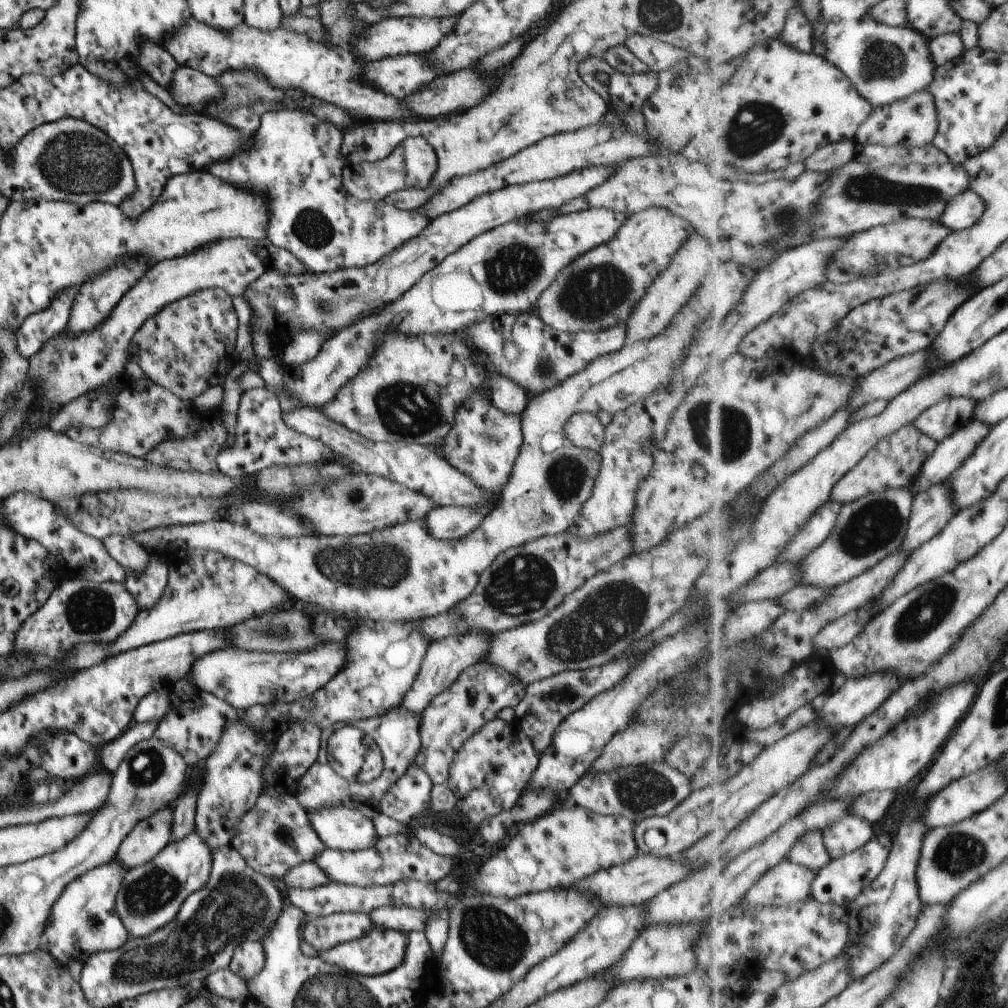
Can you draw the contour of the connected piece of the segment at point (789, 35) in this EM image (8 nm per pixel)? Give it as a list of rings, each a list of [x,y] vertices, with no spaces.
[[[800,4],[799,7],[795,7],[790,12],[786,29],[782,32],[781,36],[792,47],[811,54],[815,48],[814,28],[814,24],[807,18]]]

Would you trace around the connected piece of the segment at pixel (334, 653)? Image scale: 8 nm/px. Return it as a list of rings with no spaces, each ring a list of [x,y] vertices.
[[[324,642],[301,652],[282,653],[225,647],[197,659],[192,664],[188,676],[192,678],[196,689],[211,693],[242,713],[257,704],[291,703],[309,698],[342,669],[345,654],[344,644],[339,642],[331,642],[331,644]]]

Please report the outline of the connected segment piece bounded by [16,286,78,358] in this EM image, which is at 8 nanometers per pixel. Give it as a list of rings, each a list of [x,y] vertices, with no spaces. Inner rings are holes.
[[[70,286],[57,293],[53,300],[38,312],[32,312],[17,328],[16,344],[21,356],[29,358],[51,338],[63,331],[69,318],[78,288]]]

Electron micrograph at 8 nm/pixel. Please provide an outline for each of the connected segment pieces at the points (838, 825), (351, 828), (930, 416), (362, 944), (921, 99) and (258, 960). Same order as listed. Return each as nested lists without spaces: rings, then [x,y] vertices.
[[[849,815],[828,826],[824,843],[833,859],[851,854],[865,846],[875,836],[873,824],[859,815]]]
[[[348,808],[307,811],[309,822],[325,848],[334,851],[360,851],[371,848],[379,838],[372,820]]]
[[[953,397],[933,405],[914,422],[938,443],[975,418],[977,401],[969,397]]]
[[[373,926],[359,938],[335,945],[324,951],[318,951],[317,958],[339,966],[346,974],[374,977],[399,967],[404,957],[405,947],[406,935],[402,932]]]
[[[927,88],[907,98],[896,100],[891,105],[875,107],[874,112],[859,127],[855,140],[860,148],[869,145],[882,146],[882,148],[898,146],[921,148],[934,141],[938,126],[936,100],[933,93]]]
[[[244,941],[239,948],[234,950],[227,968],[247,981],[263,968],[264,962],[262,942]]]

